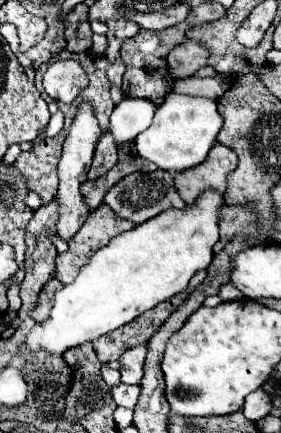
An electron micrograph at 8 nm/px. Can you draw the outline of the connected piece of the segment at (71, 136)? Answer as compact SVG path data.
M84 104L78 108L78 114L70 126L70 132L64 140L64 152L62 152L62 160L58 164L58 180L60 180L60 186L58 186L58 202L60 202L60 220L58 220L58 236L68 242L78 230L80 226L84 224L84 220L88 218L90 210L88 206L84 204L82 200L82 192L80 192L80 184L86 182L86 170L90 168L92 164L92 156L94 156L94 146L98 142L98 138L102 136L100 132L100 126L98 126L98 120L94 116L94 110L92 106Z

